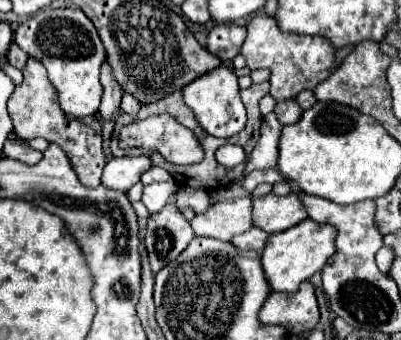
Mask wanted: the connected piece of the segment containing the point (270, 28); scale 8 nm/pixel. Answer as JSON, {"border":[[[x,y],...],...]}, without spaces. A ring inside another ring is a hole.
{"border":[[[255,16],[247,24],[247,38],[241,46],[241,54],[247,60],[251,70],[267,68],[271,72],[271,96],[279,100],[295,98],[301,90],[313,90],[323,78],[331,74],[333,54],[337,48],[331,48],[327,40],[321,36],[299,36],[299,34],[283,34],[275,24],[273,16]]]}

